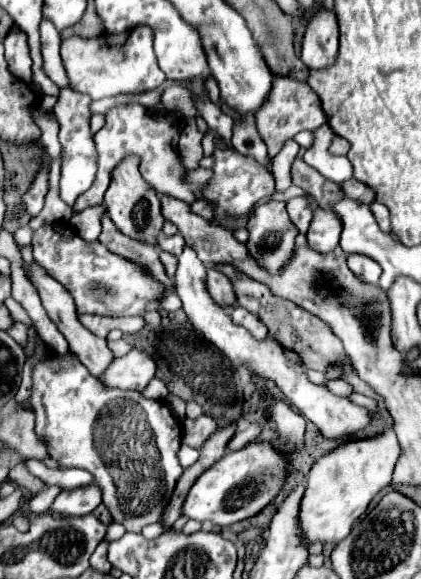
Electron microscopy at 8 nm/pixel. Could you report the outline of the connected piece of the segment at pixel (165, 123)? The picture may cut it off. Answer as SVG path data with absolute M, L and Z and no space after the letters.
M137 102L113 106L105 114L105 126L93 136L95 148L97 148L97 178L95 178L93 186L77 198L73 210L81 212L87 206L103 202L103 194L105 194L109 180L111 180L111 170L127 154L139 154L141 156L141 174L159 194L173 196L173 198L183 200L187 204L195 202L193 188L189 184L181 182L185 166L181 164L181 158L177 152L177 136L179 136L179 118L171 116L171 112L157 112L155 114Z

